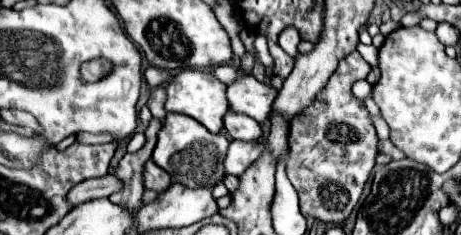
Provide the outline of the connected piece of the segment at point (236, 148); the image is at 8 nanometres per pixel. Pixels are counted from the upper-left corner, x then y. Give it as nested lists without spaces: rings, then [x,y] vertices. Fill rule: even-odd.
[[[232,140],[224,158],[224,168],[228,174],[240,176],[256,158],[258,154],[262,154],[262,146],[258,146],[258,142],[240,142],[240,140]],[[254,158],[254,160],[250,160]]]

